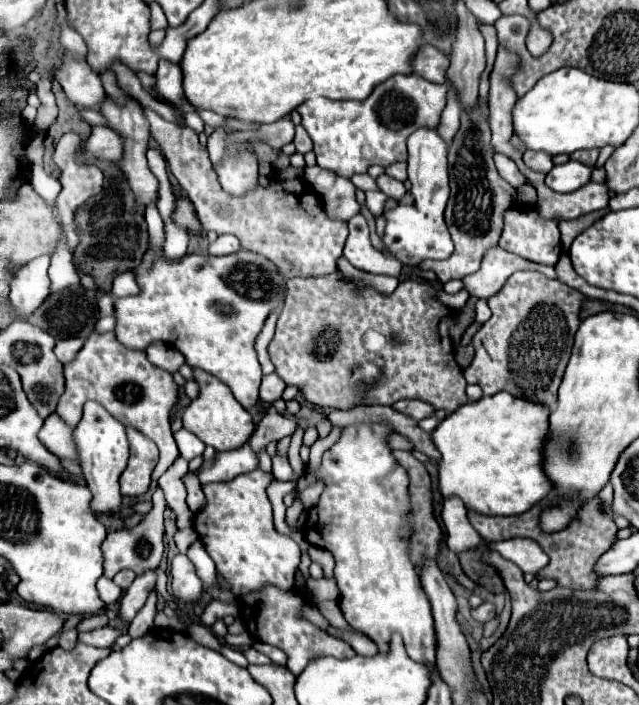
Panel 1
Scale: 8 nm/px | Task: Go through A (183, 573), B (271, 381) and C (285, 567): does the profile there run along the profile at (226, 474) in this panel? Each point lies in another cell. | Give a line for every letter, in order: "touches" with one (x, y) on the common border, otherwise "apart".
A: apart
B: apart
C: touches (232, 478)

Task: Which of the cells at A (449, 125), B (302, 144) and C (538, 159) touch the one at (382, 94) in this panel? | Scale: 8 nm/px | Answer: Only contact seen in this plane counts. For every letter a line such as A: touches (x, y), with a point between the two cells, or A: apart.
A: touches (444, 106)
B: touches (308, 135)
C: apart

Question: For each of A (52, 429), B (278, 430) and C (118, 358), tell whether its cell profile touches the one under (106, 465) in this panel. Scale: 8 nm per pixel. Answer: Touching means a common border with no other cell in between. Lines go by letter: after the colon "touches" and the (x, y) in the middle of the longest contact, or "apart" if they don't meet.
A: touches (74, 445)
B: apart
C: touches (102, 407)

